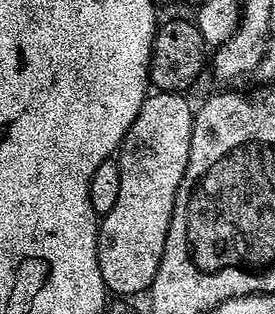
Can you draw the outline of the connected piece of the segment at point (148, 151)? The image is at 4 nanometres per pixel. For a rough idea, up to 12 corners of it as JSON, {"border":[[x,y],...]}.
{"border":[[152,92],[118,151],[98,222],[112,296],[151,291],[194,106]]}

